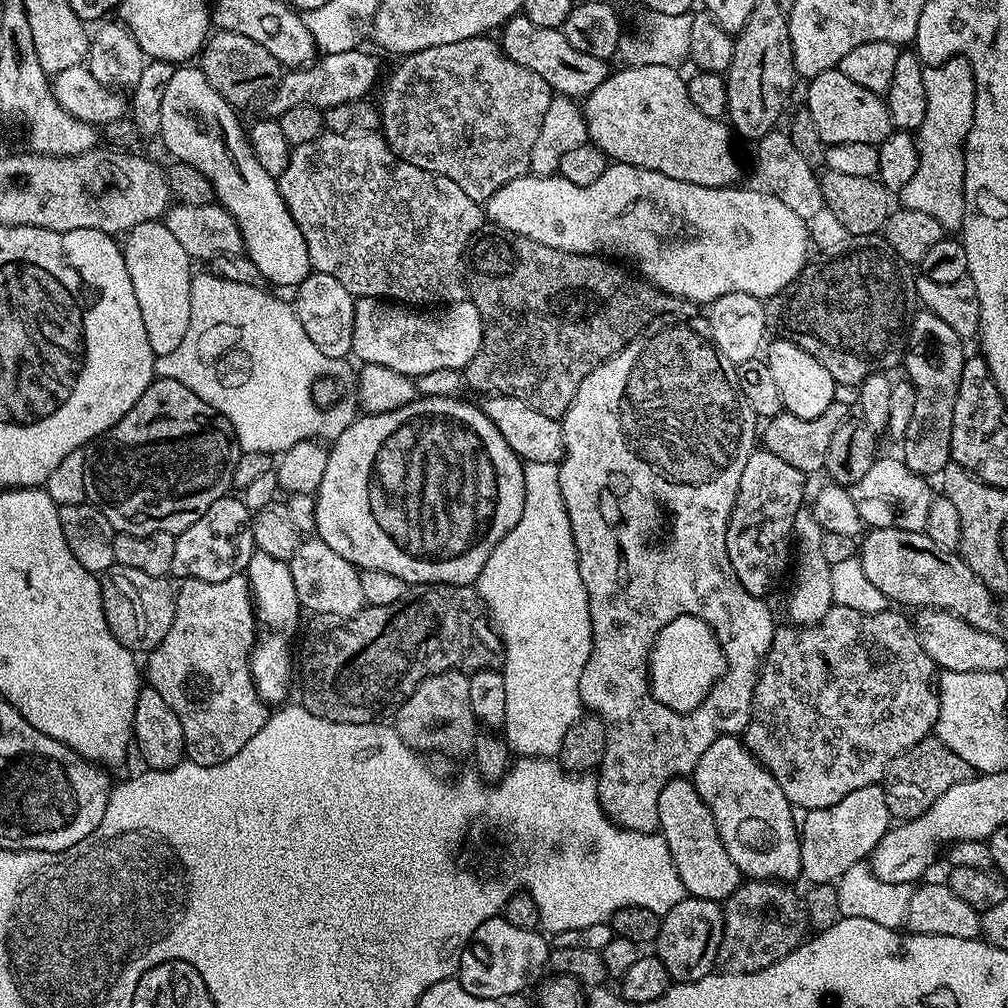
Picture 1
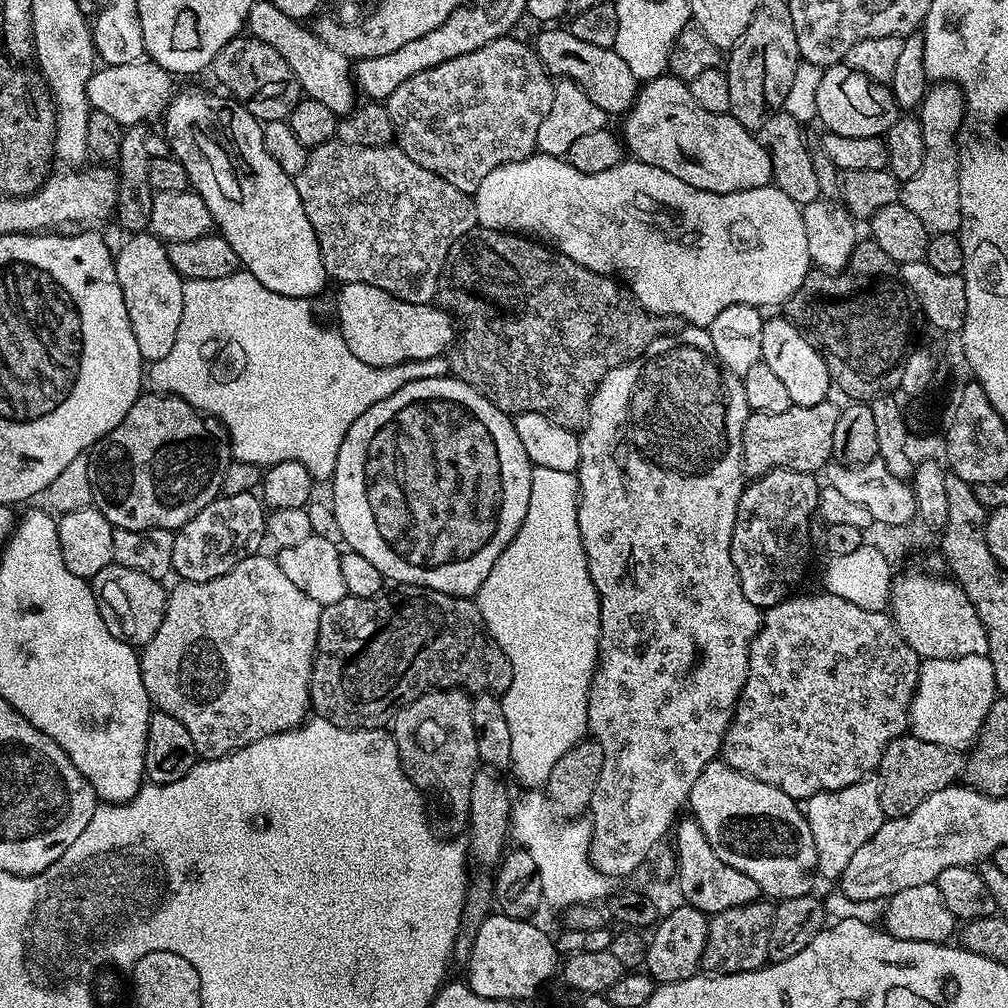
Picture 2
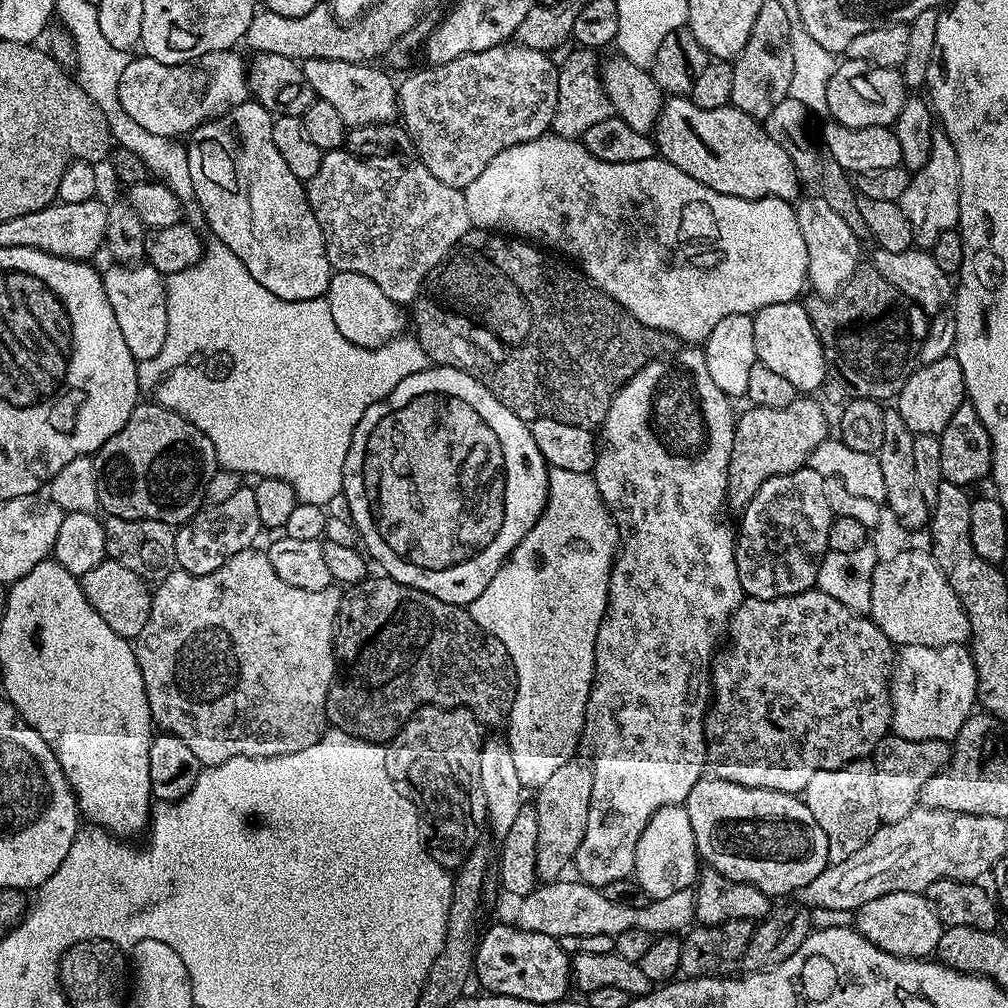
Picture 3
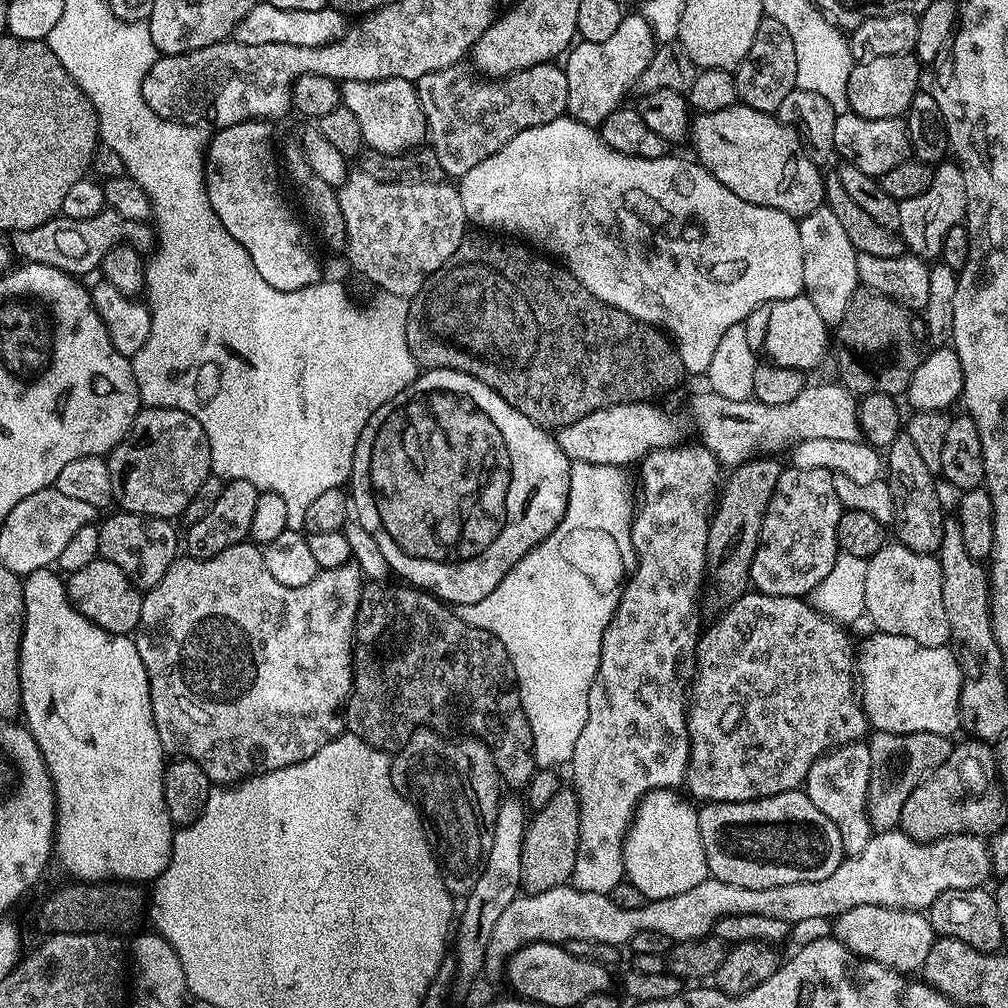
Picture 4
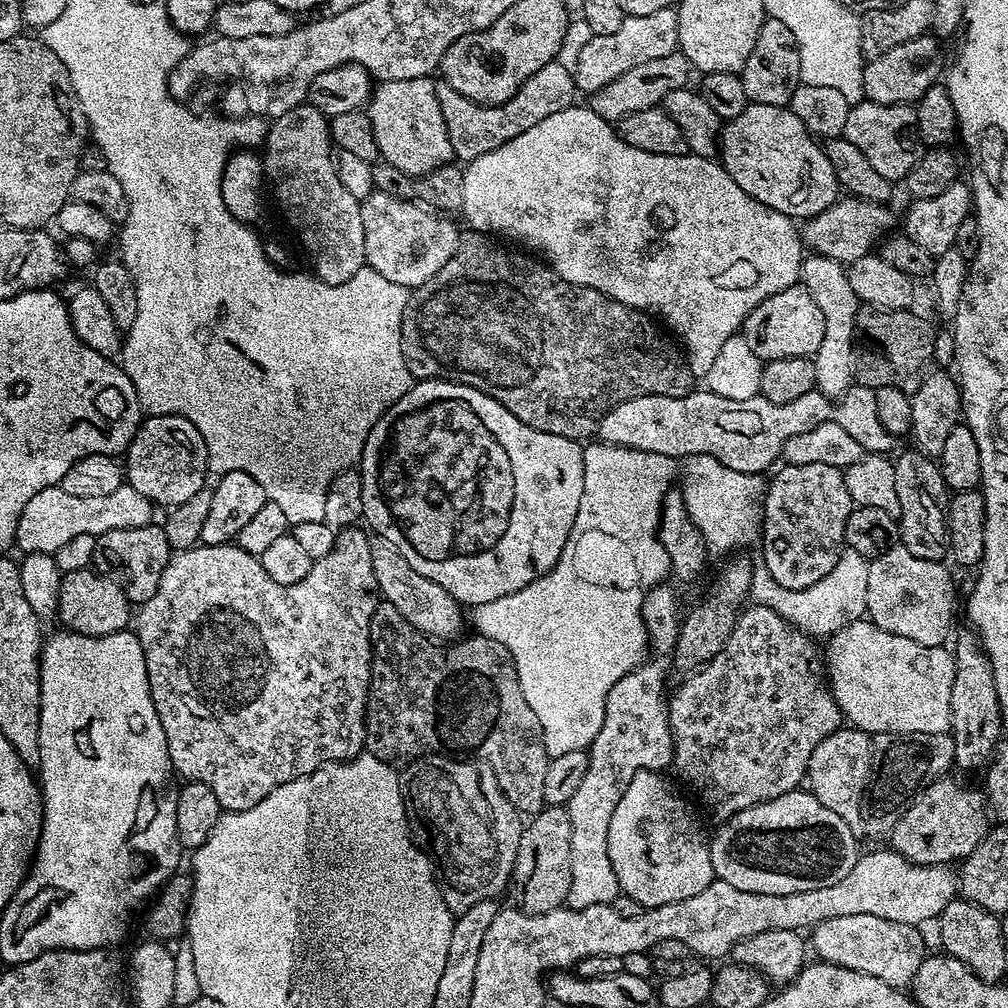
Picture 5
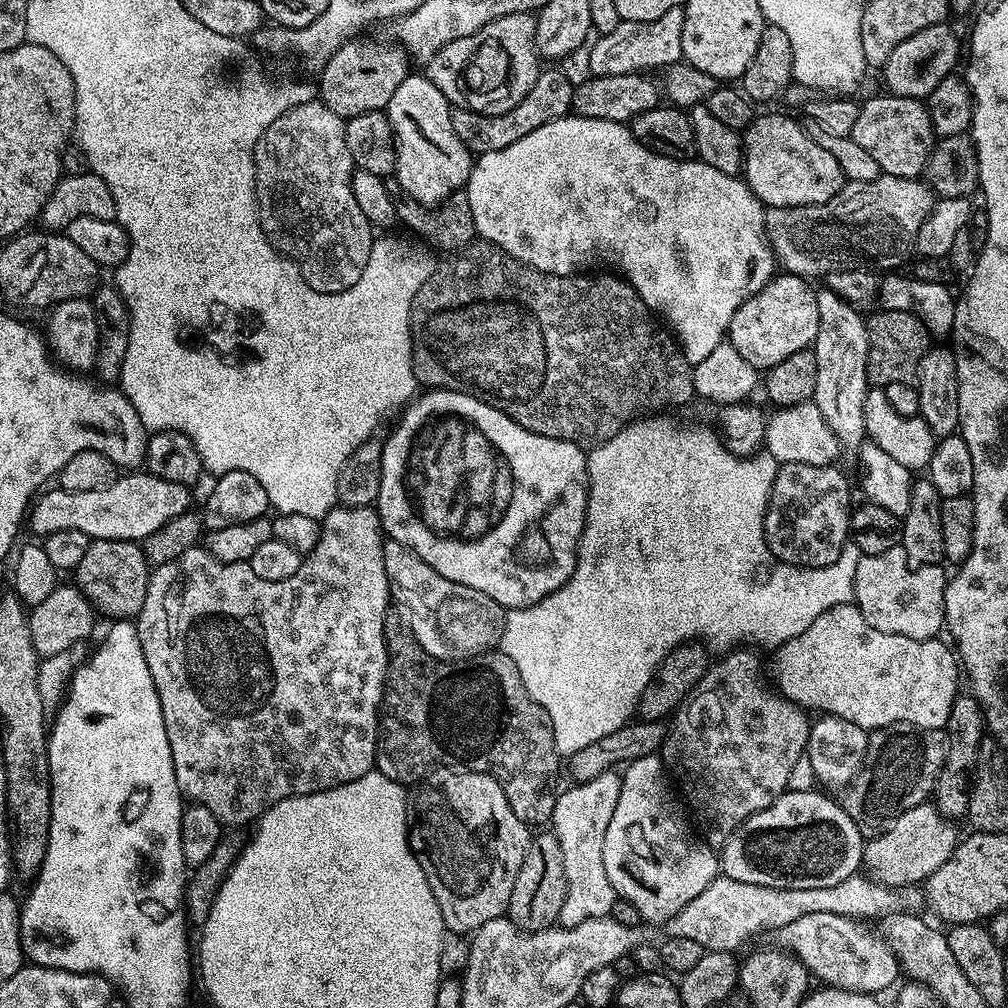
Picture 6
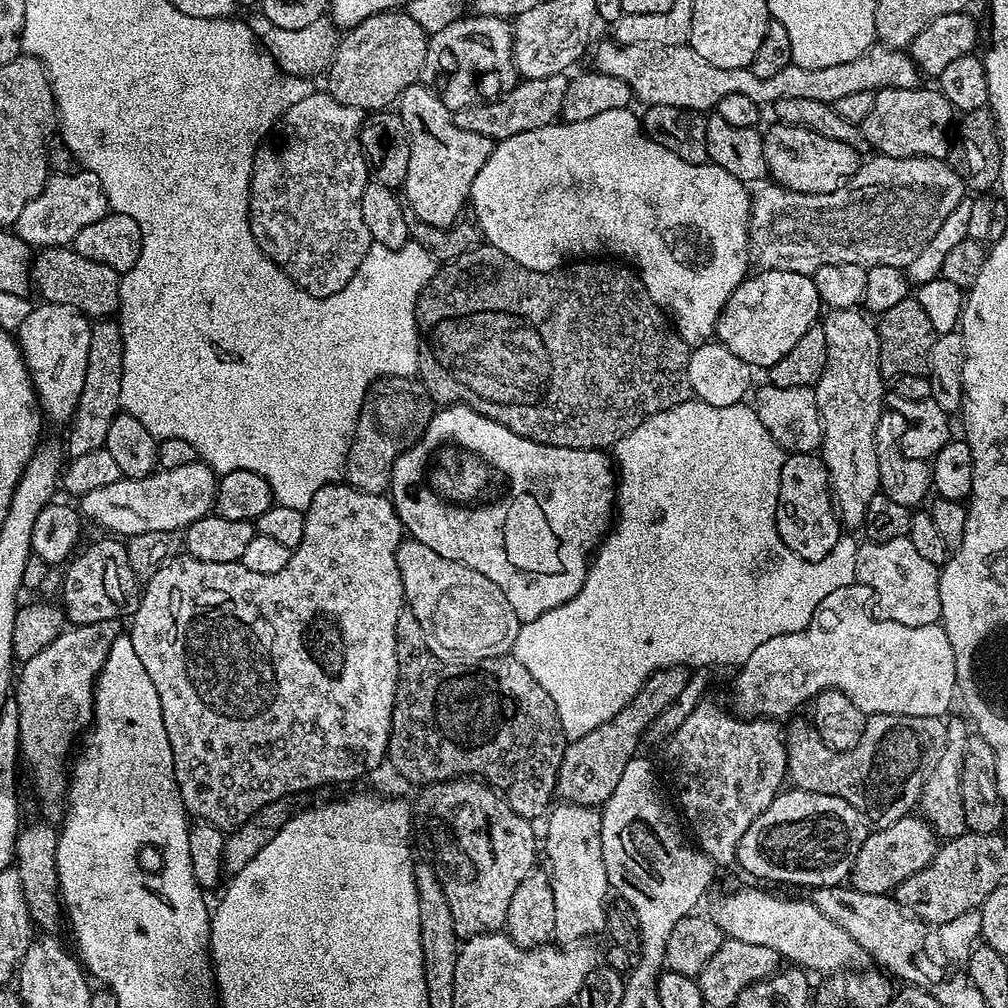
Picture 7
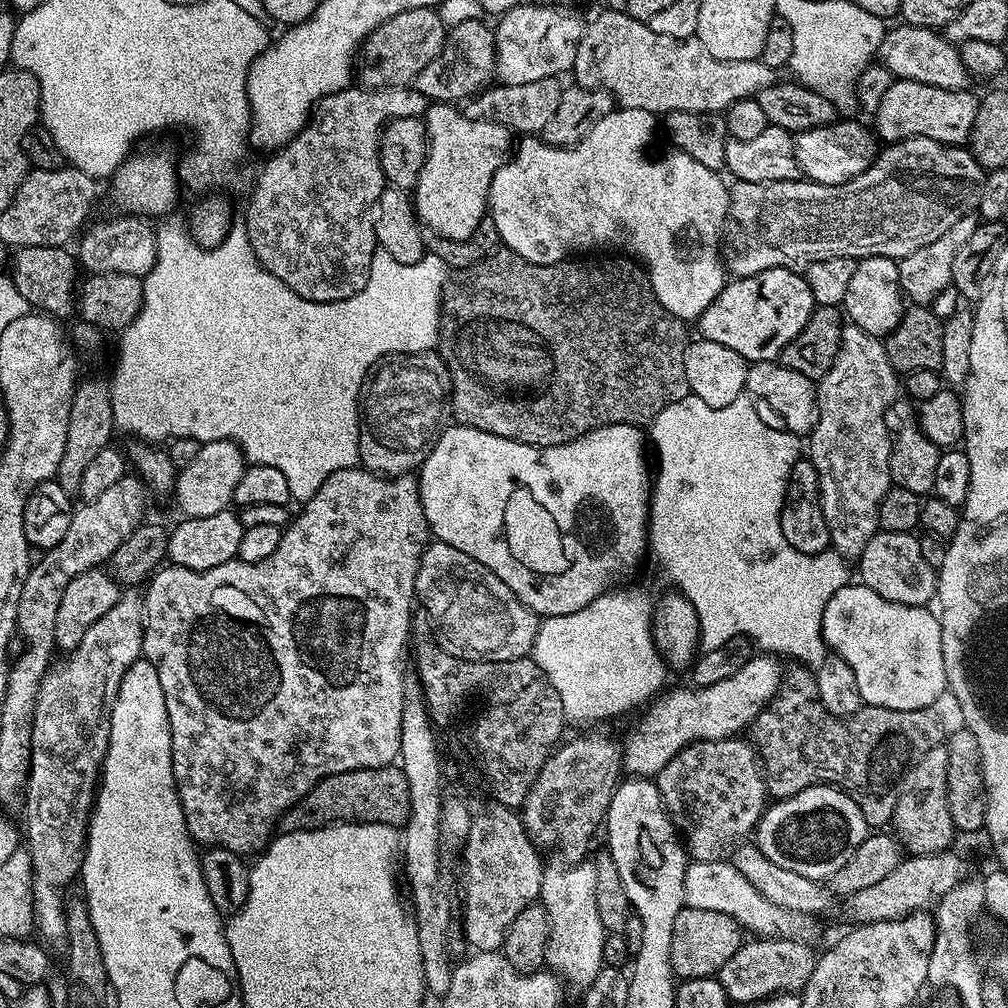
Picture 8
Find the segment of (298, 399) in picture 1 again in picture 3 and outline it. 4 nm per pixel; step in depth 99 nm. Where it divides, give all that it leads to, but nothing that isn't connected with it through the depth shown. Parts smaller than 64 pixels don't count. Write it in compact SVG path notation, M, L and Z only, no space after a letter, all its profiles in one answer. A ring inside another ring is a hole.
M212 242L207 245L206 251L203 253L200 261L196 265L190 266L180 273L169 275L166 280L166 342L162 342L162 350L158 350L158 354L154 354L154 358L149 360L139 361L136 373L138 374L138 382L140 383L141 393L151 403L160 404L164 408L174 410L182 418L186 418L194 426L198 426L198 430L202 430L206 434L206 438L210 438L210 442L216 451L216 462L221 469L229 472L238 472L245 477L252 476L251 478L263 478L269 476L270 478L278 478L282 482L290 482L290 486L294 486L296 491L296 499L302 504L318 504L321 506L328 506L335 496L341 495L344 486L344 463L346 462L346 454L350 450L350 442L354 430L358 426L358 422L362 422L362 414L366 414L366 410L370 410L372 404L377 404L379 400L386 399L389 394L394 390L394 386L398 386L398 382L402 382L402 378L410 378L410 374L418 374L429 367L430 361L426 350L422 350L422 346L411 335L404 334L399 338L391 340L388 344L383 344L380 348L363 348L356 346L354 342L350 342L338 332L338 326L334 326L334 318L330 315L330 306L327 299L321 298L319 300L283 300L274 294L270 294L270 290L266 290L266 286L262 286L258 282L254 282L254 278L250 278L250 270L246 270L246 266L228 249L225 244L219 242Z

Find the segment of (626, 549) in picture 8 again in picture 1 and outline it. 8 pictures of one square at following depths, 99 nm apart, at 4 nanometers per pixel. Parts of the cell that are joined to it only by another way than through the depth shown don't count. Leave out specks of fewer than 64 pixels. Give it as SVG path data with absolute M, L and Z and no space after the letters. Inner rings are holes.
M424 396L409 402L401 408L390 410L386 413L378 413L376 415L361 415L352 421L352 424L346 430L342 430L342 434L331 441L328 448L328 461L326 462L326 475L322 477L322 486L316 491L316 531L315 535L322 542L326 542L326 546L330 546L330 550L334 550L334 554L342 554L342 558L346 558L346 562L356 565L357 569L363 570L386 570L386 574L394 574L394 578L402 578L404 583L409 586L418 584L467 584L471 585L482 574L482 566L486 566L486 558L490 558L490 554L494 550L494 546L498 546L498 542L502 542L502 538L506 538L506 534L510 534L510 530L518 525L518 520L522 518L522 510L526 502L526 485L523 482L523 470L525 461L514 451L510 441L504 437L500 430L500 425L494 419L491 420L486 413L480 408L475 408L472 404L467 404L464 400L459 400L456 396Z

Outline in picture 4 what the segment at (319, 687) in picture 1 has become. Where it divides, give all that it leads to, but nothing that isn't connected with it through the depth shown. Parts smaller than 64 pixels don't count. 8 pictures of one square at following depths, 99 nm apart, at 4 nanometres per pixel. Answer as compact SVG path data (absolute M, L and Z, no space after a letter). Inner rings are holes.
M368 582L365 583L364 589L360 591L360 601L358 602L358 612L356 614L356 630L354 633L354 647L352 650L352 692L348 696L348 702L344 706L344 723L347 731L351 735L357 736L362 742L369 744L371 748L377 748L379 752L387 752L389 754L395 754L399 752L400 748L408 741L409 738L416 733L417 728L431 728L433 732L441 734L467 734L469 737L481 740L492 752L492 758L496 761L496 770L500 773L500 779L505 785L516 784L521 780L521 785L527 786L532 781L532 776L538 770L536 762L536 756L532 753L532 731L530 730L530 722L526 718L524 713L524 707L520 701L520 686L516 683L516 671L512 665L512 659L510 654L506 650L506 646L502 646L502 642L498 642L498 638L494 638L486 630L478 630L478 626L470 626L470 622L462 622L459 611L453 610L444 601L440 600L430 592L424 591L423 588L414 588L411 586L405 586L403 583L395 582L396 584L388 584L389 582Z

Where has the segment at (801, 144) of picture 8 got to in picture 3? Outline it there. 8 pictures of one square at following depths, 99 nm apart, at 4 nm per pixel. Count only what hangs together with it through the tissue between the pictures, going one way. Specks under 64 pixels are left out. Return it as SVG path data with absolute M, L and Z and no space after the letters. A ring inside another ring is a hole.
M688 96L665 99L660 122L654 129L654 143L663 159L678 166L678 170L686 170L690 178L698 178L698 182L710 186L710 190L718 190L718 194L730 194L747 200L773 196L789 202L795 201L801 195L802 181L794 170L790 154L786 154L786 150L782 150L782 146L778 146L778 142L770 138L770 134L766 134L761 121L737 108L729 106L702 110L702 106L695 104Z

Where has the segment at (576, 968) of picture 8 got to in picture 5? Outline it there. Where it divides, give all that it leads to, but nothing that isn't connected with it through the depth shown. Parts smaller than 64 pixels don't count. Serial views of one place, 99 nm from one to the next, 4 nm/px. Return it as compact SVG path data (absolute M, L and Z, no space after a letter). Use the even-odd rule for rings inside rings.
M645 659L640 667L634 669L630 674L626 674L622 678L618 678L618 682L614 682L614 686L610 690L610 694L606 698L606 710L602 718L602 730L598 730L598 734L594 738L594 742L588 745L586 751L588 754L588 769L582 778L582 786L578 786L578 790L574 790L574 798L570 798L567 804L568 813L570 814L570 871L571 881L570 890L567 898L567 907L569 908L585 908L586 906L598 906L599 904L611 905L615 896L621 895L620 883L614 874L614 866L610 862L610 850L608 849L608 835L610 834L610 818L614 814L614 806L618 806L618 802L622 798L622 794L626 794L626 786L630 786L630 778L634 778L634 774L641 770L664 770L672 764L672 731L668 725L668 700L666 692L664 696L664 671L669 671L670 664L667 659L652 660Z

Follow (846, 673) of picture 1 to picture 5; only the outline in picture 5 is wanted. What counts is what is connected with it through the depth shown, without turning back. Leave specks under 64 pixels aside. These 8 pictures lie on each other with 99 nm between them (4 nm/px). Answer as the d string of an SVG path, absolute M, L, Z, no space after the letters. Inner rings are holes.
M753 603L751 606L745 607L743 611L741 611L740 615L736 618L736 625L732 627L732 633L728 635L728 641L724 643L722 646L722 650L718 650L718 654L714 654L714 658L710 658L704 665L700 668L697 668L695 672L691 673L687 677L688 680L684 685L681 686L680 689L677 690L676 693L671 693L670 699L668 700L668 725L670 726L670 730L672 731L672 764L674 765L674 769L676 768L676 772L681 776L682 779L685 780L686 783L692 787L692 792L694 795L700 799L700 804L705 808L706 811L709 812L712 816L717 816L717 821L723 822L725 820L729 820L734 814L738 814L742 810L746 810L750 806L754 806L755 804L761 804L762 802L766 802L767 800L773 800L774 798L778 798L782 794L786 794L787 792L797 791L805 783L806 777L808 775L808 763L810 762L810 754L814 750L814 746L818 746L818 742L822 742L822 738L826 738L832 732L837 732L838 729L842 726L842 717L840 714L840 707L838 706L838 702L835 698L832 697L832 690L828 686L828 681L826 679L825 669L822 667L821 657L818 655L818 648L816 652L816 644L817 641L813 639L813 637L809 636L808 633L800 631L800 629L795 628L793 624L790 623L786 618L782 618L778 614L774 614L774 610L770 610L764 604Z

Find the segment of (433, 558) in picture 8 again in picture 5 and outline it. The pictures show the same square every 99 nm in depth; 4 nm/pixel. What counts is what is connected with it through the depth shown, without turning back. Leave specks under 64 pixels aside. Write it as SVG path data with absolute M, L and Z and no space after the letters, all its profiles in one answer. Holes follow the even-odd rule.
M372 534L369 535L368 541L370 562L374 566L374 578L379 595L387 603L392 604L398 610L398 614L406 618L406 622L410 622L425 636L430 636L437 642L451 642L457 639L465 631L463 628L464 620L466 624L466 612L464 616L465 609L462 604L449 592L442 590L438 582L422 578L422 574L418 574L414 566L410 566L410 562L402 558L402 554L398 554L398 546L390 546L387 538Z

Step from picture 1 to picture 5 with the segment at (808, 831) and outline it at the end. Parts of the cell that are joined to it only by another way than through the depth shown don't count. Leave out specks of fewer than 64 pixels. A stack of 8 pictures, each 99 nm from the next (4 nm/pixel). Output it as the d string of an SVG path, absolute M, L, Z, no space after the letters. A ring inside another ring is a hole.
M841 726L837 732L832 732L810 754L808 763L807 787L814 798L826 806L826 810L834 810L856 837L860 838L866 832L866 815L860 807L866 800L866 789L873 775L872 767L872 736L860 728Z

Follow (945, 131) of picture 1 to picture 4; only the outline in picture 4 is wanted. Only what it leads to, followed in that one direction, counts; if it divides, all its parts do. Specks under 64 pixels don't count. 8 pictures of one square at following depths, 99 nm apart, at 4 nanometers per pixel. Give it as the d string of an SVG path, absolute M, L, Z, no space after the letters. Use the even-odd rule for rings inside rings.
M940 162L932 168L932 181L914 198L899 201L898 235L911 255L925 262L937 259L942 250L946 232L964 220L966 206L966 182L959 163Z

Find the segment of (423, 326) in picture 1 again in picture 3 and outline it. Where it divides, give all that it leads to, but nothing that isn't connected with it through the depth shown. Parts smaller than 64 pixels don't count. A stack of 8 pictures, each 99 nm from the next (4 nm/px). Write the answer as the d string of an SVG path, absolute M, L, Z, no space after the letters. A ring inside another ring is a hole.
M333 271L326 299L330 306L330 315L334 318L334 326L338 326L338 332L356 346L380 348L405 331L405 309L386 298L382 286L378 286L378 282L370 282L366 274Z

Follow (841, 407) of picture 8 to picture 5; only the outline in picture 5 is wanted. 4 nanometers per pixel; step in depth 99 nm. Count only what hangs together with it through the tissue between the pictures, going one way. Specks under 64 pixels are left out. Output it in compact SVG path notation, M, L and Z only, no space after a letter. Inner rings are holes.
M815 254L805 255L800 265L800 280L804 289L810 294L810 298L818 302L818 310L822 310L824 319L822 346L818 346L814 357L816 388L826 397L838 398L854 383L856 315L859 314L862 305L850 287L845 265L840 264L834 258Z

